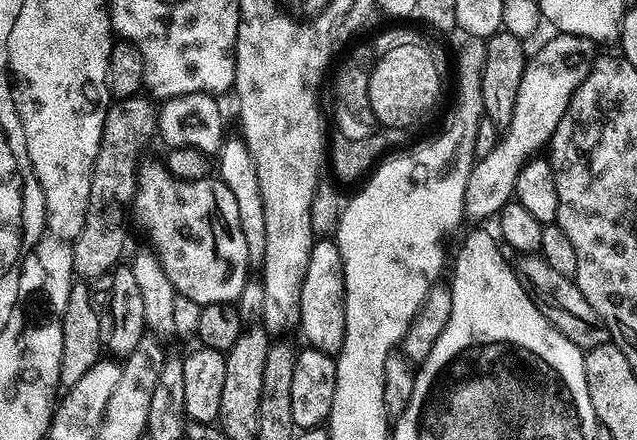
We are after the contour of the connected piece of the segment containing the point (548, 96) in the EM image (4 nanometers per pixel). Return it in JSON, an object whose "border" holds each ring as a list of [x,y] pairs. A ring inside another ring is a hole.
{"border":[[[552,34],[552,39],[532,54],[521,77],[521,89],[517,89],[517,101],[513,105],[513,121],[498,136],[498,143],[488,156],[476,158],[469,173],[469,185],[465,197],[466,218],[487,219],[498,216],[500,209],[512,202],[517,185],[517,173],[536,153],[550,144],[557,129],[557,121],[565,117],[565,109],[573,93],[585,81],[595,66],[597,44],[594,39],[580,35]]]}

